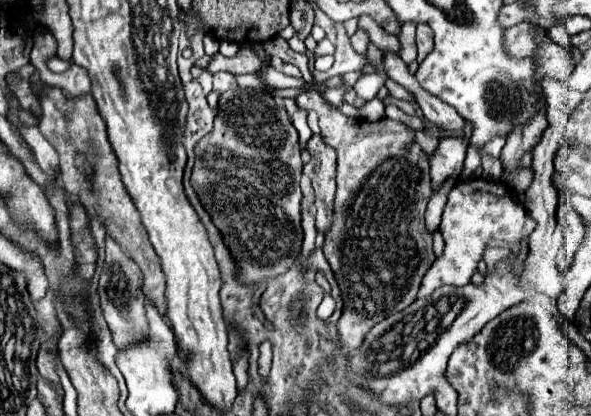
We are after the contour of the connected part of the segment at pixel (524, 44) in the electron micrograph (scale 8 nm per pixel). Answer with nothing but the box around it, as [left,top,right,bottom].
[505,22,535,58]

